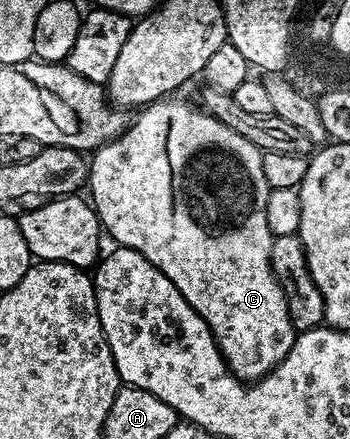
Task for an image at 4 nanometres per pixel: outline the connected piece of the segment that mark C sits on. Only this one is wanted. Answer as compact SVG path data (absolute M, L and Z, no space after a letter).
M166 97L158 102L150 103L138 114L141 116L134 123L132 120L132 123L117 138L104 143L92 152L87 191L90 191L88 194L91 196L93 208L97 211L97 217L101 220L104 234L108 238L110 235L114 239L112 241L114 244L130 247L143 253L143 257L147 257L147 261L151 261L155 269L163 272L171 281L171 285L175 285L175 289L183 293L191 309L195 309L195 313L199 313L199 317L207 321L211 333L217 338L217 347L235 378L242 381L256 381L263 378L269 371L276 369L285 360L287 353L291 353L299 334L291 321L289 296L285 294L271 269L271 247L275 236L271 233L271 225L267 225L267 201L271 188L267 185L267 177L263 175L262 152L255 145L251 145L247 137L239 137L235 129L227 129L227 125L211 117L208 111L204 109L196 111L191 104L177 98L181 97Z

